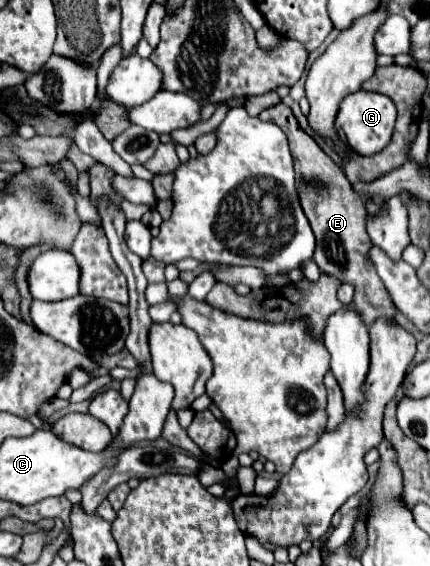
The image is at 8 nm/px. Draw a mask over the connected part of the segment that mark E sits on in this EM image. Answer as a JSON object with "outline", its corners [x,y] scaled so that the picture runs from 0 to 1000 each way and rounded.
{"outline":[[[647,182],[637,189],[614,193],[605,200],[605,210],[642,217],[656,231],[665,231],[674,246],[674,267],[684,277],[684,302],[688,302],[688,337],[693,337],[707,380],[716,383],[726,408],[735,415],[735,447],[730,447],[735,468],[753,482],[781,486],[781,493],[791,493],[795,500],[823,504],[823,542],[837,549],[856,578],[870,574],[870,567],[884,560],[921,564],[926,549],[860,458],[865,426],[851,412],[856,373],[847,373],[842,345],[823,337],[819,323],[805,316],[791,292],[781,292],[740,260],[740,253],[693,224],[674,189],[665,189],[660,182]]]}

